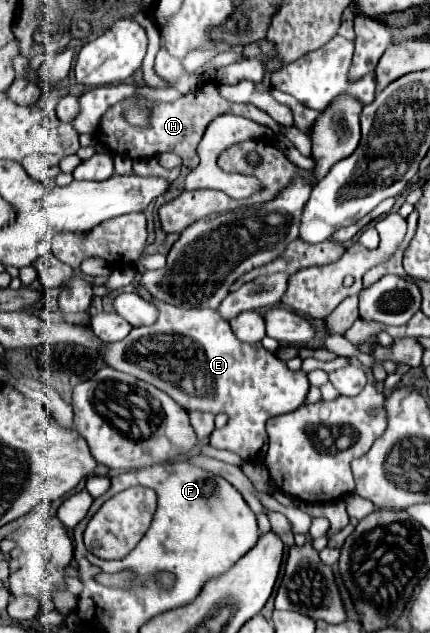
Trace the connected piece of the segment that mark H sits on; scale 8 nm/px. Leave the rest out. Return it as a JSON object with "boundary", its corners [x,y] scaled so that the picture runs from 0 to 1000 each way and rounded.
{"boundary":[[[484,126],[465,136],[465,142],[442,145],[419,152],[414,158],[395,161],[395,164],[367,164],[358,174],[358,183],[349,190],[344,202],[316,202],[316,199],[298,199],[298,193],[284,186],[284,167],[260,167],[233,190],[233,224],[242,231],[256,234],[256,240],[265,243],[284,243],[298,250],[358,250],[367,243],[381,240],[405,240],[414,243],[423,253],[442,253],[456,246],[456,234],[465,227],[465,218],[479,205],[479,199],[512,180],[549,180],[549,183],[567,183],[577,190],[591,190],[600,196],[628,199],[637,209],[656,209],[665,212],[665,218],[698,237],[702,246],[726,246],[726,224],[716,221],[716,215],[707,215],[693,202],[660,202],[651,196],[642,196],[623,180],[614,180],[609,174],[600,174],[586,164],[544,164],[530,161],[512,152],[507,145],[507,130],[502,126]]]}

